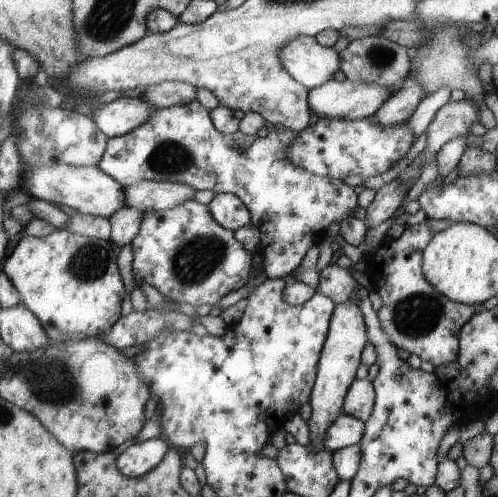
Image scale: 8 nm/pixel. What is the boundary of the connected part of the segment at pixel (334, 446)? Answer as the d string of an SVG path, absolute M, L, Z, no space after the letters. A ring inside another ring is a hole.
M343 412L339 416L339 420L327 430L327 437L324 438L324 449L335 453L338 449L359 444L365 432L365 422Z

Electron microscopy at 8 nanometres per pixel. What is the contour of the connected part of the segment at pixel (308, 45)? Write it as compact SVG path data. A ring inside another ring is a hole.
M298 37L295 41L288 42L281 53L282 66L296 79L296 82L303 83L310 91L317 86L334 78L334 74L341 69L341 54L335 47L324 46L315 37Z

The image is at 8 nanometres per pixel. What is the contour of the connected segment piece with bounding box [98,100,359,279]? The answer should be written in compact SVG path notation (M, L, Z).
M192 100L190 104L161 108L156 110L156 112L152 112L152 114L154 114L154 116L152 116L152 118L148 118L142 126L138 126L138 128L135 128L120 137L111 137L110 140L107 141L107 150L98 164L100 170L103 170L106 174L111 175L112 178L118 180L118 182L120 182L125 188L127 186L136 186L136 184L140 181L182 182L182 184L186 184L186 186L195 187L197 192L202 190L212 190L216 194L232 193L239 195L239 197L246 203L248 210L251 212L251 223L254 226L260 228L260 226L262 226L262 224L266 224L266 222L274 222L274 232L266 232L266 234L262 234L262 236L260 236L260 240L262 240L262 242L260 241L259 248L259 252L262 254L263 269L270 279L284 279L288 276L288 274L290 274L290 272L294 272L294 270L302 264L303 258L307 256L308 250L310 250L314 244L322 243L322 240L324 240L324 232L330 228L330 224L334 224L334 222L342 223L342 220L345 218L353 216L354 208L359 206L359 196L356 196L356 192L354 192L355 188L350 188L348 184L344 184L343 179L328 178L328 176L312 174L312 172L306 170L306 168L296 166L296 164L288 158L288 154L291 153L291 146L296 142L298 132L288 129L278 132L276 129L269 132L264 138L260 138L258 135L248 136L247 134L242 134L239 130L234 134L225 135L222 134L212 122L211 111L208 111L197 100Z

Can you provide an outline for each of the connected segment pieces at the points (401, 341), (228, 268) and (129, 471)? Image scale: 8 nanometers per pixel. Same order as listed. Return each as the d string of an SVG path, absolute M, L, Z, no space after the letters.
M426 218L420 224L407 226L399 238L386 236L377 252L367 258L367 273L382 299L379 318L392 343L410 354L416 354L424 362L432 362L436 367L457 362L462 328L475 316L480 306L452 302L428 282L423 273L423 252L436 234L429 222L430 218Z
M193 199L166 210L146 210L131 247L136 280L154 286L166 300L176 304L188 302L194 307L202 304L213 306L226 294L242 288L251 278L253 253L235 237L234 231L216 222L209 205Z
M160 437L131 442L117 451L115 466L128 478L137 479L155 469L170 450Z

